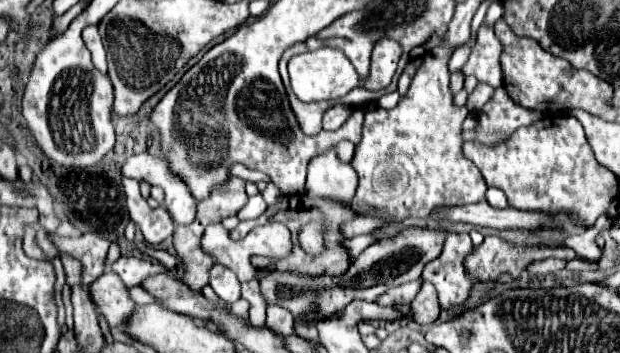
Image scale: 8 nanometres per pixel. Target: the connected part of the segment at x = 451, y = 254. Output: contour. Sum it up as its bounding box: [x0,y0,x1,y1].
[429,233,477,309]

